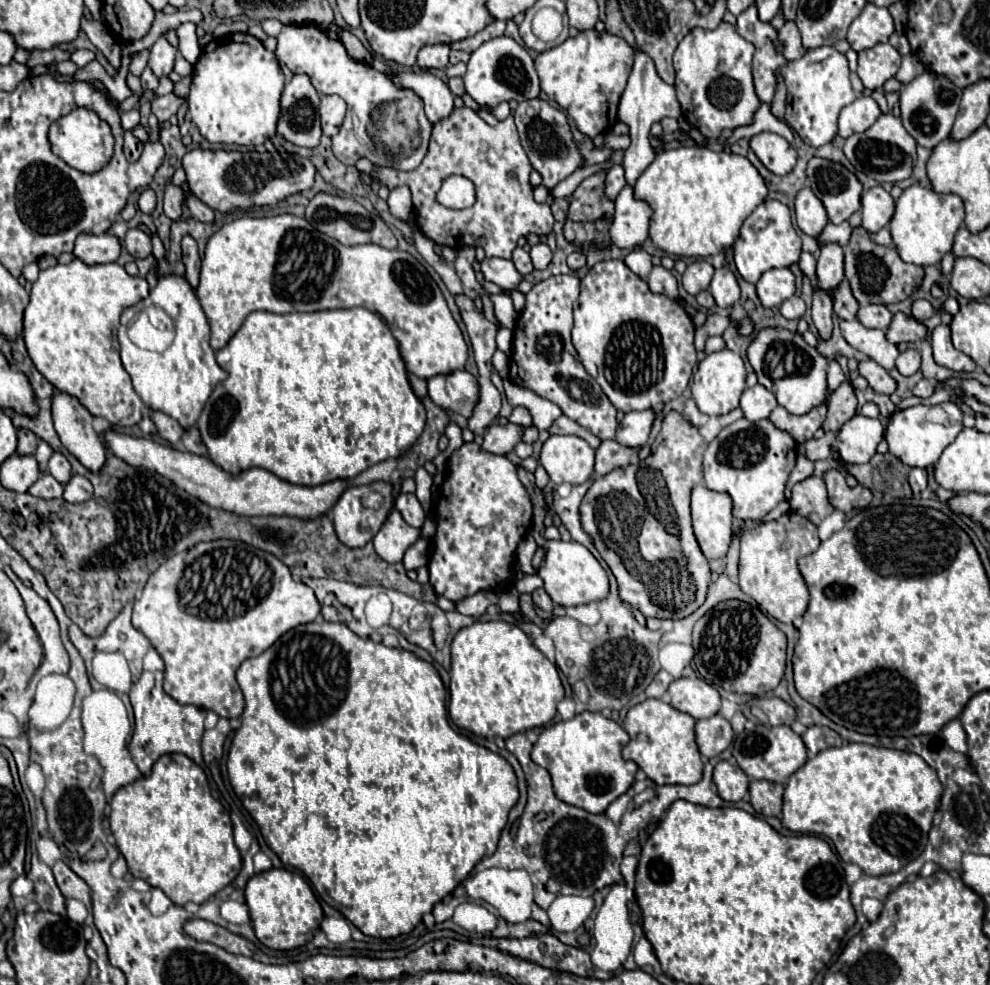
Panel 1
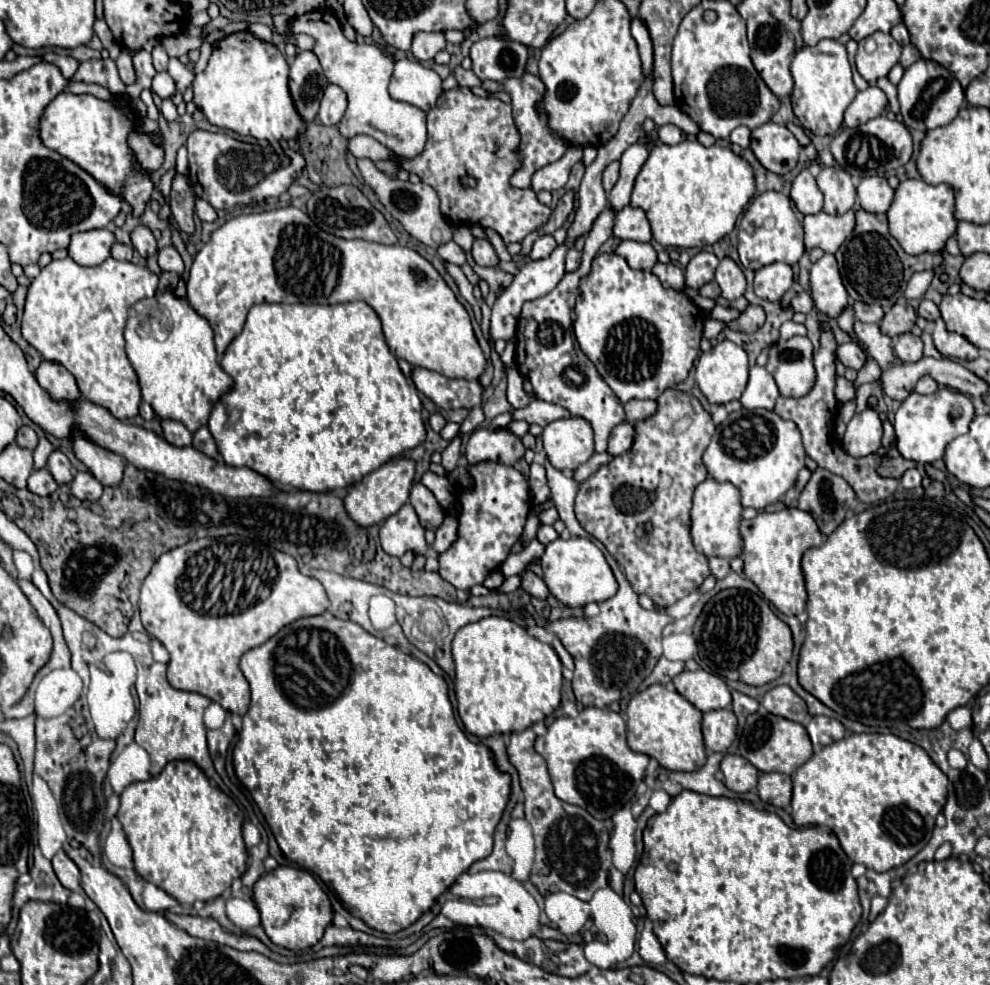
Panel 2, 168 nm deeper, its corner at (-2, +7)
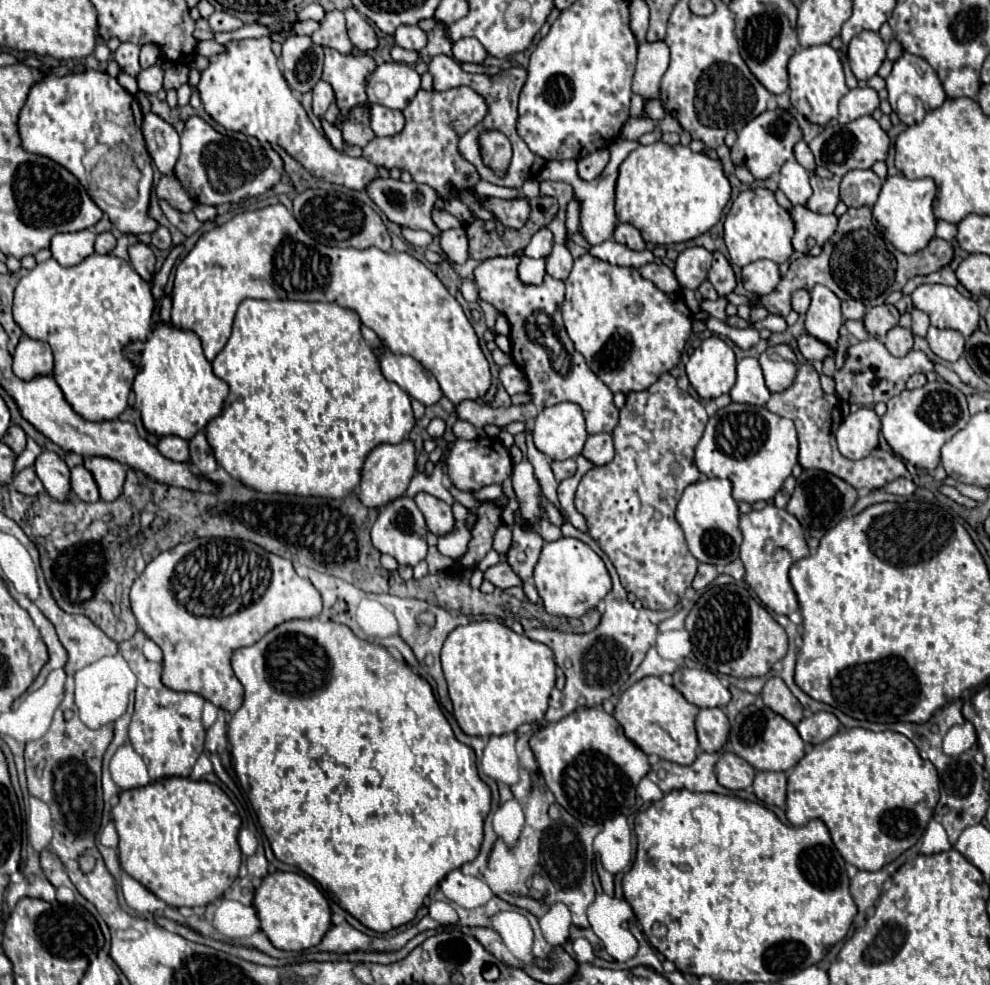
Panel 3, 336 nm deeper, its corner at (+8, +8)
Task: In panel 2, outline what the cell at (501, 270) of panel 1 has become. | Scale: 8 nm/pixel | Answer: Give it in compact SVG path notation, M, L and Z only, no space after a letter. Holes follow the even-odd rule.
M476 240L476 242L474 242L474 248L472 248L472 256L474 256L474 260L476 260L478 266L494 268L494 266L498 266L498 262L500 262L494 246L492 246L488 240Z

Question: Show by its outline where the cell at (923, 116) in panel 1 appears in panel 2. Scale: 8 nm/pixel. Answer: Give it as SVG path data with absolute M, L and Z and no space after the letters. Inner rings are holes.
M922 58L904 70L904 76L898 84L898 102L904 124L908 128L926 132L938 126L946 126L958 116L958 110L964 104L964 90L946 68Z

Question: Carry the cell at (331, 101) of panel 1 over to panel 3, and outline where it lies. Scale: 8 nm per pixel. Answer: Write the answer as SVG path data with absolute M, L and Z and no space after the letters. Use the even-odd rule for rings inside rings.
M318 81L312 93L314 93L314 115L322 117L330 107L330 103L334 101L334 91L326 81Z

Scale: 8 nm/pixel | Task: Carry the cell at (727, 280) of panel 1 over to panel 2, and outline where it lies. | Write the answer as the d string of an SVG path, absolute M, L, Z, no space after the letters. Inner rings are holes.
M724 258L718 264L714 280L718 282L718 286L722 290L722 298L726 298L726 300L736 300L746 290L746 278L744 278L740 266L732 258Z

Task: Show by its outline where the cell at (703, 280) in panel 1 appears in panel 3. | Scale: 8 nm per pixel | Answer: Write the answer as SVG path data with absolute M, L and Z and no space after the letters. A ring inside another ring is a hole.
M690 247L678 255L674 273L684 289L696 291L700 283L708 277L710 263L712 263L710 251L706 251L704 247Z

